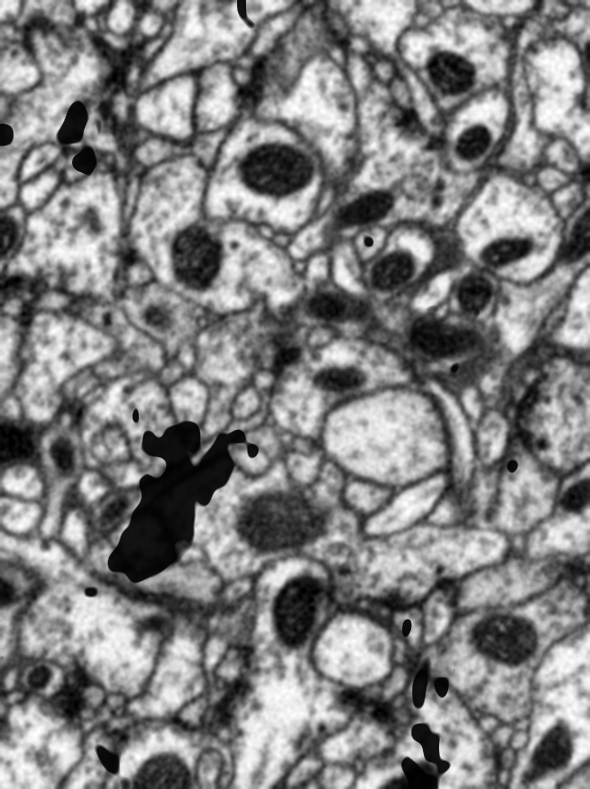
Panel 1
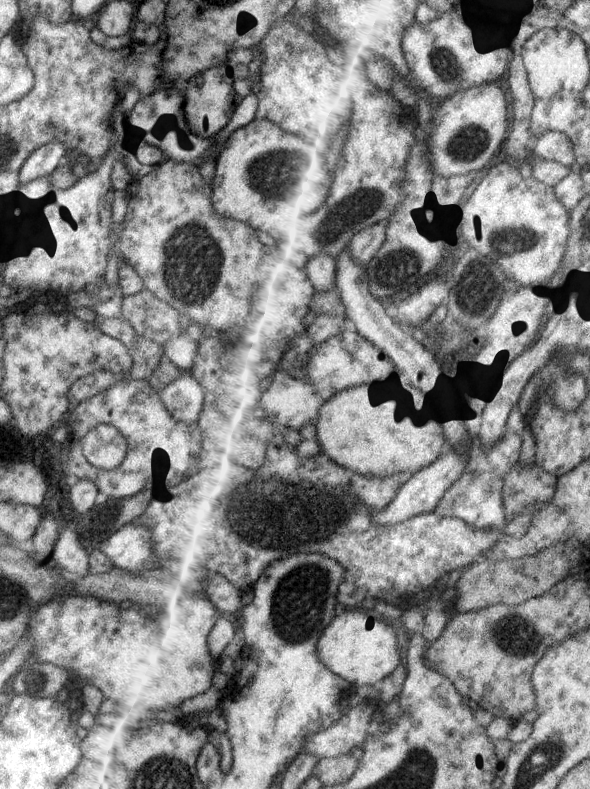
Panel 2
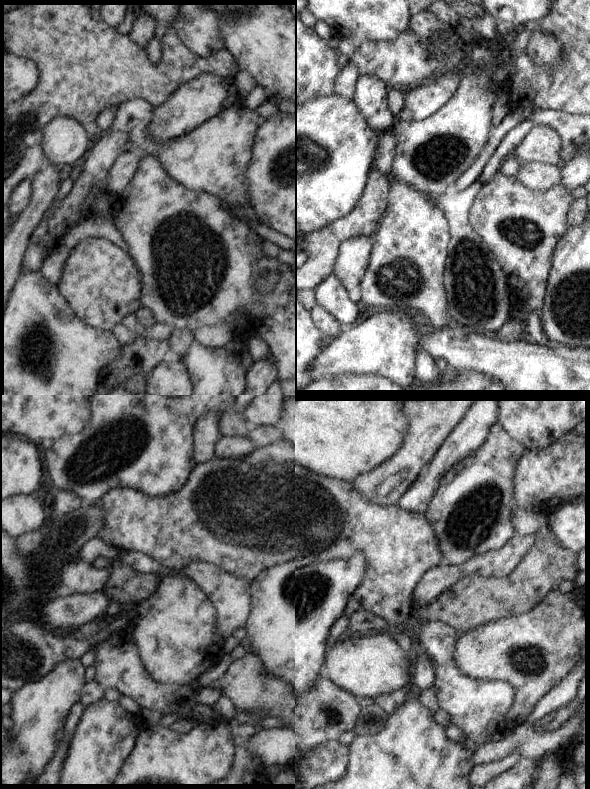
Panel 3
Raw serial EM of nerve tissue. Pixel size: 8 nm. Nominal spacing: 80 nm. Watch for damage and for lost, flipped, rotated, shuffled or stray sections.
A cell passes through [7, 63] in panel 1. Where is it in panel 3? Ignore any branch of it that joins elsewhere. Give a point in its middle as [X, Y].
[8, 79]

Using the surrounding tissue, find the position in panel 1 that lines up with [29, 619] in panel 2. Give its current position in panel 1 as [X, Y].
[31, 614]

